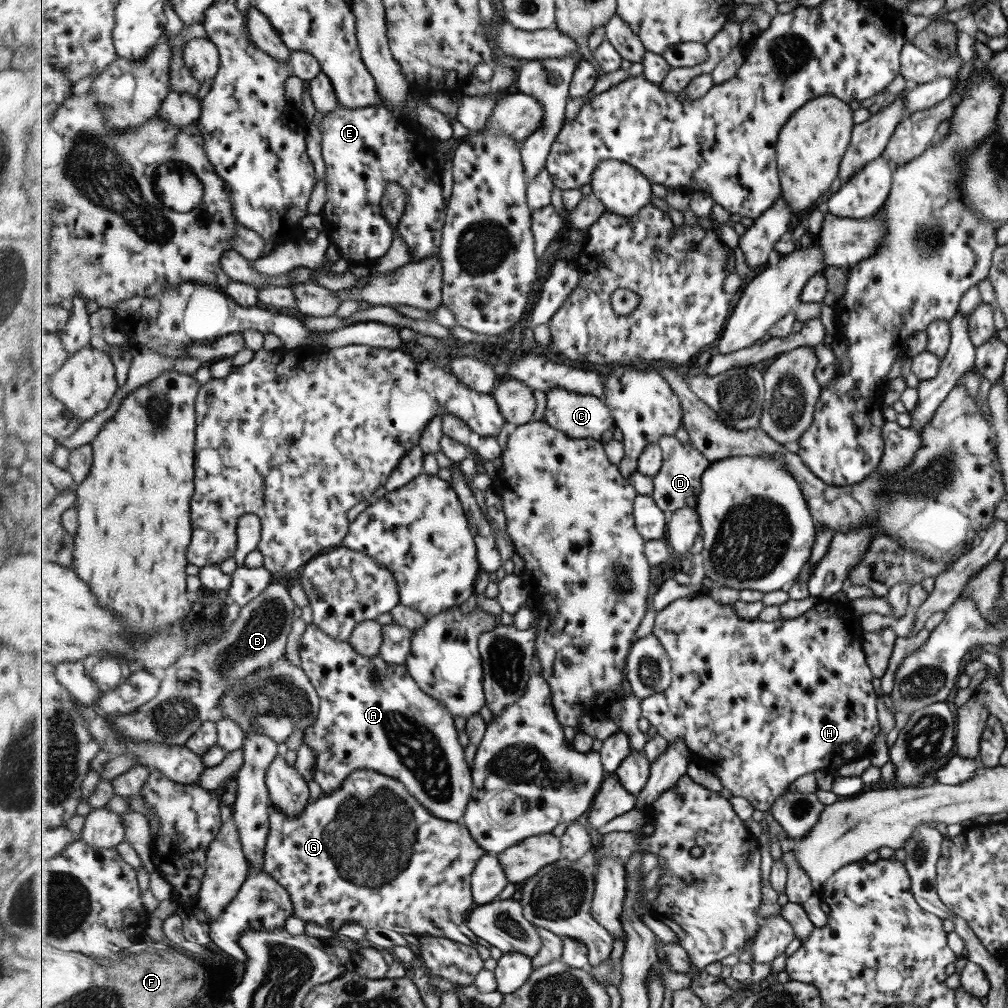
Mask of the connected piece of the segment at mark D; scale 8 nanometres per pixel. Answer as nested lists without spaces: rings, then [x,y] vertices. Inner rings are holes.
[[[677,436],[661,437],[659,439],[664,458],[662,469],[654,476],[655,488],[652,496],[655,502],[668,515],[676,510],[691,507],[698,508],[699,497],[702,493],[703,473],[712,465],[712,460],[706,457],[689,441],[681,442]]]

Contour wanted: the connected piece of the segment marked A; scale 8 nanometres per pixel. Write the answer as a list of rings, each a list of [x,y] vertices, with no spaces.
[[[313,622],[308,625],[305,634],[303,634],[299,656],[301,656],[301,667],[305,675],[311,679],[312,685],[315,686],[322,699],[317,722],[309,728],[308,732],[303,733],[303,740],[312,748],[312,751],[317,757],[314,768],[314,780],[320,785],[323,794],[337,791],[349,776],[356,774],[360,769],[367,769],[368,771],[380,772],[385,776],[395,777],[395,780],[400,780],[421,805],[425,806],[440,819],[463,822],[463,818],[465,818],[467,812],[467,806],[469,806],[473,798],[474,775],[472,766],[469,766],[469,762],[465,760],[465,747],[461,746],[461,742],[459,742],[459,732],[455,730],[455,720],[453,720],[455,716],[448,711],[446,705],[431,696],[430,693],[425,692],[418,685],[418,681],[411,677],[410,670],[407,669],[406,665],[391,665],[390,663],[384,662],[380,655],[375,657],[362,656],[358,649],[349,641],[342,641],[333,636],[329,636]]]

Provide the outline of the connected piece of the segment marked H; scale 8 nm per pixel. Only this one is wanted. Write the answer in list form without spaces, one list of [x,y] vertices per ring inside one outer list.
[[[707,593],[679,598],[658,612],[653,633],[659,638],[670,657],[672,685],[665,692],[642,699],[642,716],[670,743],[677,739],[685,739],[693,756],[701,756],[710,762],[709,769],[720,779],[723,786],[731,791],[732,796],[742,796],[754,809],[761,812],[770,811],[775,802],[791,789],[794,782],[803,774],[814,774],[815,771],[832,773],[844,764],[868,754],[869,745],[879,729],[875,713],[876,694],[871,685],[871,671],[865,663],[865,655],[860,648],[865,632],[861,629],[859,616],[852,613],[847,606],[835,608],[829,604],[817,603],[811,610],[801,613],[799,618],[787,620],[781,618],[767,622],[758,618],[743,619],[743,616],[739,616],[739,612],[735,612],[733,606],[723,605]]]

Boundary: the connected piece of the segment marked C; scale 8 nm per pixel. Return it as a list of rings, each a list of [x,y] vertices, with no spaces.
[[[557,387],[548,390],[547,405],[544,420],[547,424],[566,432],[567,436],[576,439],[595,439],[600,441],[601,436],[616,426],[616,420],[612,410],[607,406],[604,399],[592,394],[571,392],[570,389]]]

